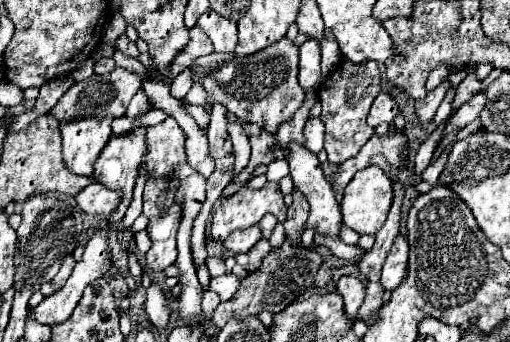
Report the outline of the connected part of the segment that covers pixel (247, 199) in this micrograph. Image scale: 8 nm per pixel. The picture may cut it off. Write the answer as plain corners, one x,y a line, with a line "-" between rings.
266,181
258,191
242,187
238,193
224,199
224,203
214,211
210,225
212,239
222,241
236,229
258,225
266,213
272,213
280,223
286,221
286,205
280,185

